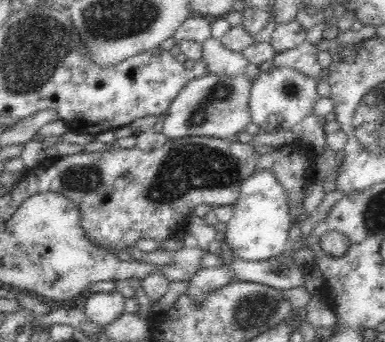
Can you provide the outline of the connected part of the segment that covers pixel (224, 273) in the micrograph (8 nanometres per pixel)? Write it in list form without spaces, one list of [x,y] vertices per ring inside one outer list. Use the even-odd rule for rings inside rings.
[[[222,265],[221,267],[214,267],[214,269],[202,268],[189,282],[184,295],[193,301],[192,304],[196,308],[199,308],[212,291],[225,287],[231,282],[233,282],[233,273],[230,267]]]

